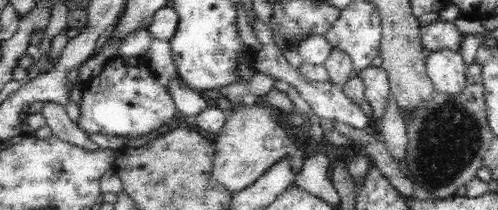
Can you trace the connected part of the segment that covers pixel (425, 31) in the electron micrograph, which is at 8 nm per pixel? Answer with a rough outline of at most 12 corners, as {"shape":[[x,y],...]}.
{"shape":[[434,20],[420,27],[426,53],[460,53],[468,33],[452,21]]}

